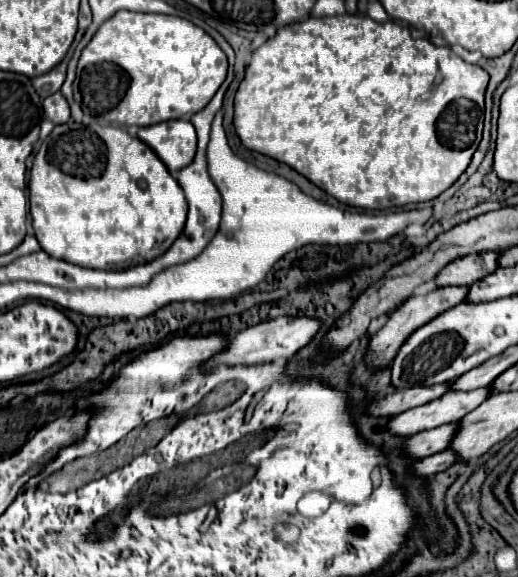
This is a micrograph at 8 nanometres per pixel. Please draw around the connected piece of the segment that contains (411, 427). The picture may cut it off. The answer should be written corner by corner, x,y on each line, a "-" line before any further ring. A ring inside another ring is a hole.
474,389
474,391
452,391
444,393
444,397
430,401
428,405
408,409
396,417
392,417
386,425
386,431
394,437
410,437
414,433
434,429
446,423
454,423
462,419
466,413
476,409
490,397
490,389

